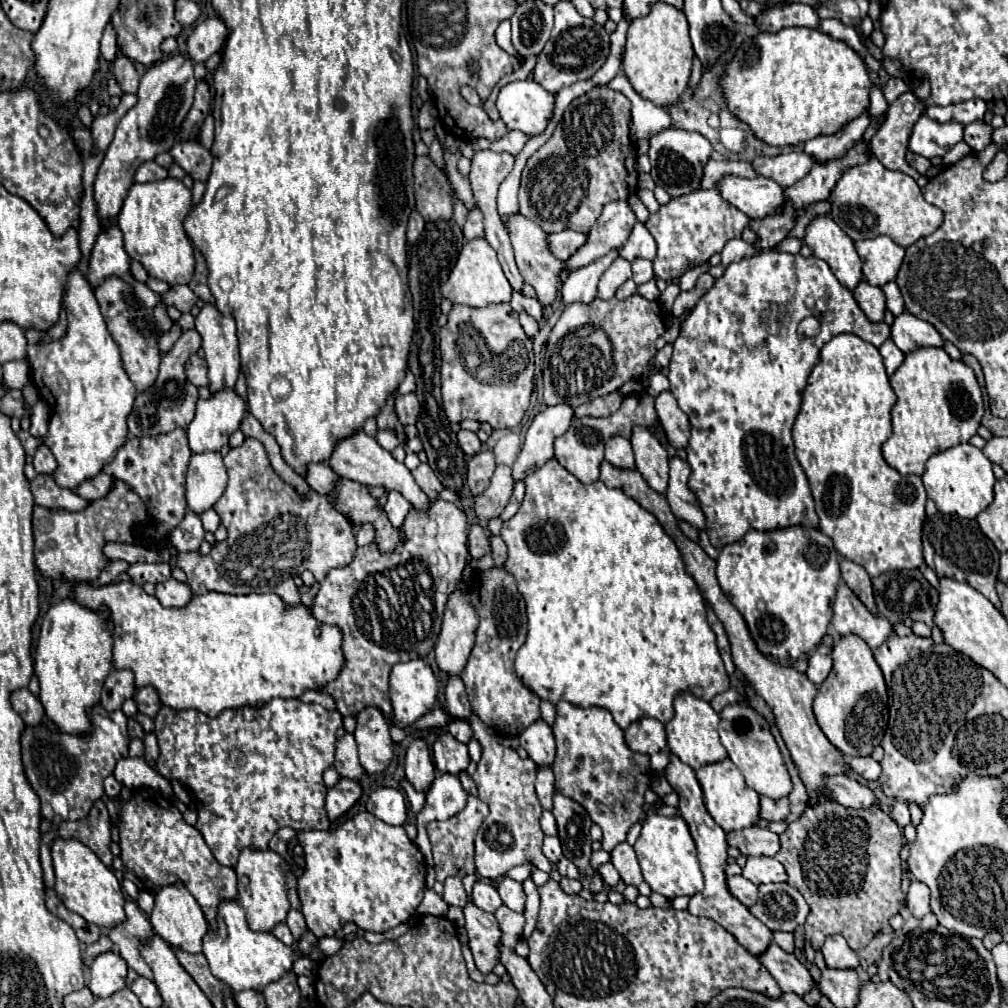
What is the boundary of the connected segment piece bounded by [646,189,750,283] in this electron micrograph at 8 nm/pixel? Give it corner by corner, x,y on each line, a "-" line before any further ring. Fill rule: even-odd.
700,189
662,205
660,211
652,213
646,221
646,229
654,237
658,245
658,253
654,257
654,275
656,279
664,279
670,283
674,277
684,275
688,267
708,263
714,253
720,253
724,245
736,237
734,227
738,227
738,237
744,227
748,227
748,217
740,213
734,205
724,201
718,189

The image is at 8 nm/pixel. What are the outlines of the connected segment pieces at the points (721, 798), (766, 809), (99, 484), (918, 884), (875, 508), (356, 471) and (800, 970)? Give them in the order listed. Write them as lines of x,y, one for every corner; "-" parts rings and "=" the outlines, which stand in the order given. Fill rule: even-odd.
730,759
700,767
696,771
696,779
704,791
704,803
708,813
724,831
734,831
754,825
754,821
758,819
758,793
746,787
740,769
736,769
736,765
=
760,797
760,817
766,821
784,821
790,815
790,801
788,797
782,799
768,799
=
98,473
96,477
82,481
82,483
74,489
74,493
80,495
82,499
92,501
92,499
96,499
96,497
104,497
104,493
108,493
108,489
112,489
112,481
114,481
114,477
110,477
110,475
106,475
106,473
=
912,881
910,891
906,895
906,905
908,905
910,913
918,919
928,915
930,913
930,889
928,889
928,885
924,885
922,881
=
842,333
836,335
832,341
828,341
822,347
820,353
820,363
812,369
810,377
808,377
808,385
802,393
802,407
800,413
796,417
794,429
792,429
792,437
794,437
794,445
796,445
796,457
800,455
800,465
810,481
810,489
814,495
814,503
816,503
816,513
820,517
820,531
824,535
828,535
834,541
834,547
840,555
848,557
850,561
862,565
870,577
876,577
876,573
888,573
888,571
900,571
900,569
916,569
924,563
922,559
922,521
926,517
924,513
924,505
926,505
926,491
922,485
922,479
918,475
900,475
896,469
892,469
884,457
882,457
882,443
892,435
892,425
890,425
890,409
896,401
896,395
892,393
892,387
888,383
888,375
882,363
882,357
878,353
878,349
872,343
862,341
860,337
852,335
852,333
=
356,431
344,439
340,439
334,445
334,451
328,459
328,465
332,467
332,471
344,479
352,479
358,481
366,487
384,487
386,491
398,491
402,493
414,507
418,509
426,509
430,507
428,497
422,493
422,489
416,485
414,477
410,475
410,471
404,467
404,463
398,463
386,449
382,449
378,445
378,441
374,437
368,437
364,431
=
768,945
764,953
758,955
758,961
768,969
768,973
776,979
778,987
784,993
804,995
814,987
814,981
808,969
790,953
782,951
778,945

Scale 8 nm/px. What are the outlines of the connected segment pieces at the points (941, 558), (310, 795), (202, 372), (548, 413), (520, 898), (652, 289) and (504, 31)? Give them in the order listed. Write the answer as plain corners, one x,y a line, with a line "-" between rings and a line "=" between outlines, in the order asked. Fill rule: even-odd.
936,513
934,517
928,517
924,521
924,539
932,545
932,553
926,553
930,557
930,567
936,571
938,577
952,577
956,581
964,581
976,591
980,591
992,605
1000,607
1000,599
996,595
996,565
1000,553
992,545
992,541
980,531
978,523
974,519
962,519
956,515
944,515
=
270,699
266,705
262,707
240,707
240,709
226,709
222,711
218,717
208,717
200,711
194,709
186,709
186,711
176,711
176,709
168,709
162,707
158,711
158,715
154,717
154,725
156,725
156,737
158,737
158,747
160,747
160,757
156,761
156,771
166,777
166,779
176,779
180,783
186,785
186,789
194,795
196,799
196,813
198,813
198,821
196,821
196,829
202,833
206,845
210,847
210,851
214,853
216,861
220,865
228,865
234,867
238,861
238,855
244,847
254,847
254,849
268,849
268,841
272,839
272,835
282,829
282,827
292,827
296,831
312,831
312,829
328,829
330,821
326,817
324,811
324,781
322,781
322,773
326,767
332,765
332,745
336,743
336,729
342,725
342,715
338,711
326,711
322,705
316,703
302,703
298,699
=
192,355
188,365
186,365
186,375
188,375
188,381
196,387
208,387
208,367
206,367
206,361
198,355
=
560,403
554,407
546,407
540,411
532,425
526,431
526,439
520,455
512,467
514,479
524,479
534,469
540,469
546,461
554,457
552,443
558,435
562,435
574,417
574,409
568,403
=
504,877
498,885
498,893
500,893
500,899
506,907
510,907
516,913
524,911
524,891
522,891
522,885
518,881
=
650,279
648,283
642,283
640,287
638,287
638,293
642,295
642,297
646,297
646,299
650,299
650,301
656,301
658,297
660,297
660,291
658,291
658,287
656,287
656,283
=
505,20
500,24
500,26
498,26
495,37
499,47
504,49
508,54
516,57
519,61
524,61
524,59
518,55
517,51
512,45
510,20

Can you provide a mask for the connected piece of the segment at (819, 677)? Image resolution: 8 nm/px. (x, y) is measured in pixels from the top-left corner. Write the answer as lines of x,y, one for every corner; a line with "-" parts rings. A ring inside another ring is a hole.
818,645
810,657
808,657
808,671
806,677
820,687
822,681
828,677
828,673
832,671
832,647
828,645

